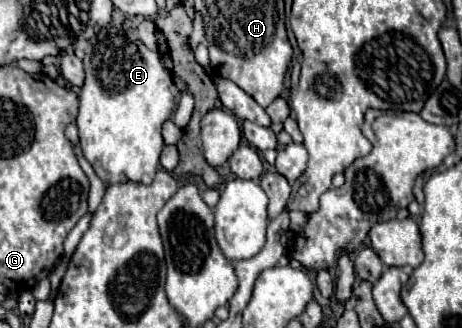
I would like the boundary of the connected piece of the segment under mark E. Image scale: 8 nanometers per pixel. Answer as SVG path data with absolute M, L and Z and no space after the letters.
M107 25L87 45L83 69L85 83L79 93L77 129L85 159L105 183L123 183L123 179L151 181L163 149L159 129L175 107L169 89L173 79L161 63L161 55L147 49L133 29Z

